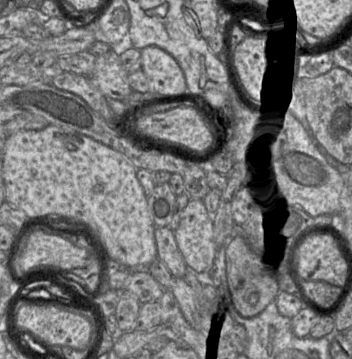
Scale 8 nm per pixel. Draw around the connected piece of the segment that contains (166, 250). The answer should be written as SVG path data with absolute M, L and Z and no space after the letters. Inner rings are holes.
M167 226L156 227L154 238L157 259L167 266L174 278L184 278L189 269L177 247L174 231Z

